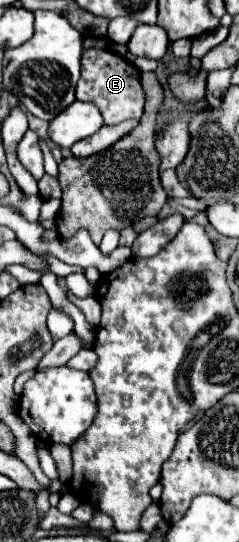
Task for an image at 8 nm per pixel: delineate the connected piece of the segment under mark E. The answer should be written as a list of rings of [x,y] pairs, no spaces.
[[[87,48],[81,58],[81,78],[77,84],[77,100],[81,102],[93,102],[103,112],[105,124],[119,124],[129,118],[141,118],[143,116],[143,104],[145,104],[145,92],[139,80],[141,72],[131,64],[127,58],[109,52],[107,48]]]

